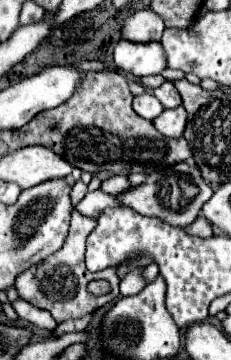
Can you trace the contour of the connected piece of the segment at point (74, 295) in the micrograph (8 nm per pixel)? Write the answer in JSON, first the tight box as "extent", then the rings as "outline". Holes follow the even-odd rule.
{"extent":[16,212,120,324],"outline":[[[72,212],[72,222],[70,222],[70,232],[68,232],[68,238],[64,242],[64,246],[54,252],[52,256],[44,258],[40,264],[28,268],[26,272],[22,272],[18,278],[16,278],[16,290],[18,290],[18,296],[26,302],[30,302],[32,306],[36,308],[42,308],[42,310],[48,310],[52,314],[52,318],[60,324],[64,320],[70,320],[70,318],[82,318],[84,314],[90,314],[98,308],[102,308],[104,304],[112,302],[112,300],[118,300],[120,292],[118,292],[118,266],[112,266],[104,272],[88,272],[86,264],[84,264],[84,246],[86,246],[86,238],[88,234],[94,230],[96,226],[96,218],[88,218],[88,216],[82,216],[80,212]],[[92,280],[108,280],[110,286],[112,286],[112,292],[108,296],[92,296],[88,292],[88,282]]]}

